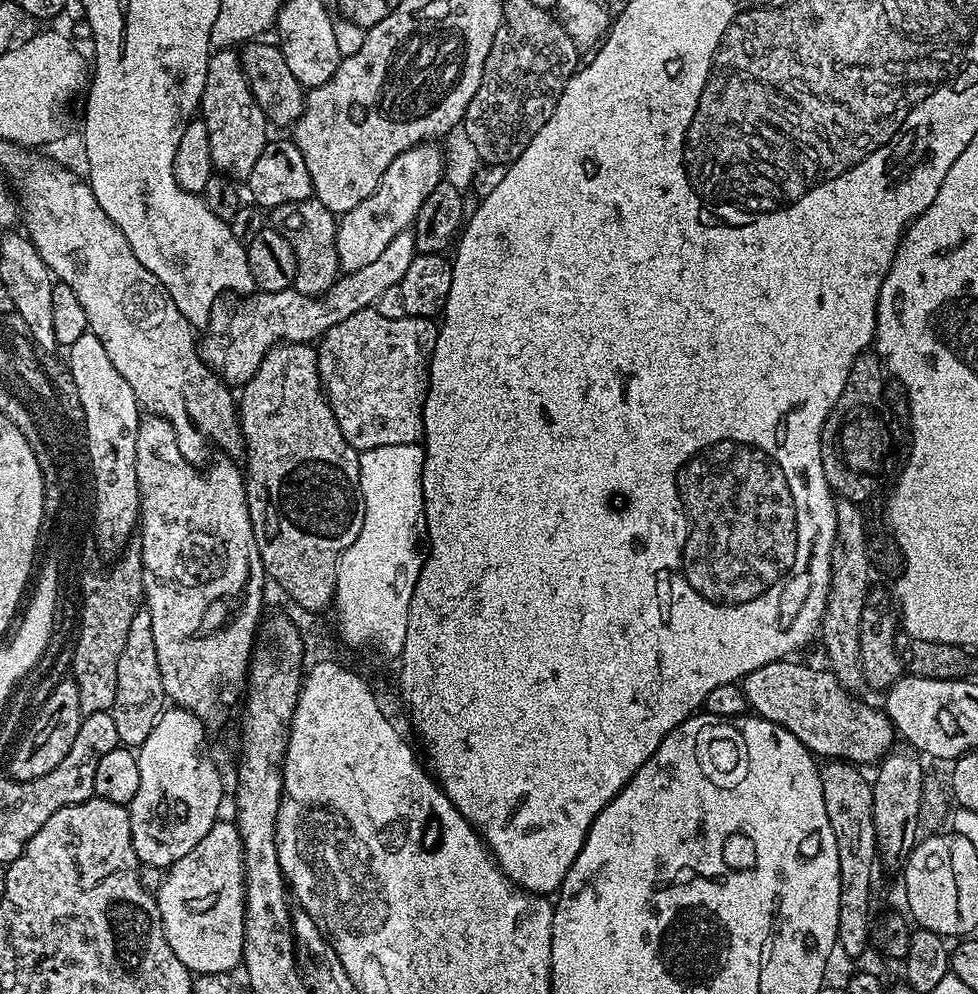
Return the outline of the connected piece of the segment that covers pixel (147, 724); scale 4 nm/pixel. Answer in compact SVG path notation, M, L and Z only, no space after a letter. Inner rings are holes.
M142 606L130 621L126 646L122 646L122 654L118 658L118 690L114 690L111 714L120 744L133 750L139 749L140 744L150 738L150 730L154 730L165 707L162 674L158 674L158 650L154 650L154 626L150 623L147 607Z

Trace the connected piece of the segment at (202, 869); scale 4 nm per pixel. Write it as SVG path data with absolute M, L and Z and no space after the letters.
M218 822L190 854L178 858L163 876L164 881L160 889L155 889L154 895L166 942L170 942L170 950L174 950L178 962L182 962L189 972L205 976L228 974L231 968L239 969L244 958L244 855L242 838L235 823Z

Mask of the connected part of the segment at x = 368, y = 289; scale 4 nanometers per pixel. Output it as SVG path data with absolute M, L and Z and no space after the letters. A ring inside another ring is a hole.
M405 230L394 234L394 239L390 241L390 246L382 250L382 254L375 262L370 262L362 266L362 270L341 275L328 288L322 296L307 296L297 292L295 288L287 288L281 292L262 292L245 295L237 302L233 308L228 308L228 300L221 298L212 307L212 318L208 321L208 327L199 341L200 359L208 363L209 368L229 386L243 386L247 380L254 378L258 366L264 361L264 356L272 348L281 342L299 342L301 344L312 344L319 341L325 332L330 330L330 326L338 326L342 322L363 308L373 307L378 298L378 294L388 290L390 286L400 285L402 278L406 274L406 269L410 262L418 255L416 243L411 231Z

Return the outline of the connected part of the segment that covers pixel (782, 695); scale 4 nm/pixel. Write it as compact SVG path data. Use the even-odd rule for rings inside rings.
M792 658L775 660L766 666L758 666L758 670L744 677L742 681L744 697L747 698L748 707L755 715L764 720L773 720L778 726L790 730L790 734L794 734L798 742L805 744L809 752L820 758L823 756L843 758L857 766L865 766L864 764L872 763L875 765L893 751L898 733L888 719L887 712L883 710L875 712L870 705L859 704L856 701L857 697L851 692L846 692L831 671L823 667L811 668L808 664L795 664L794 661L795 659Z

